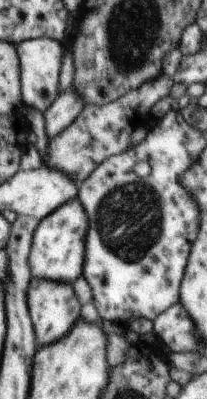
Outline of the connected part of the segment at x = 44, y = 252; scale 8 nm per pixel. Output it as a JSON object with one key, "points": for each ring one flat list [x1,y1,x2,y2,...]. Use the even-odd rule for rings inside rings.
{"points":[[78,197,64,203,45,216,35,228,29,265,33,277,51,281,73,283,83,274,85,238,89,220]]}

